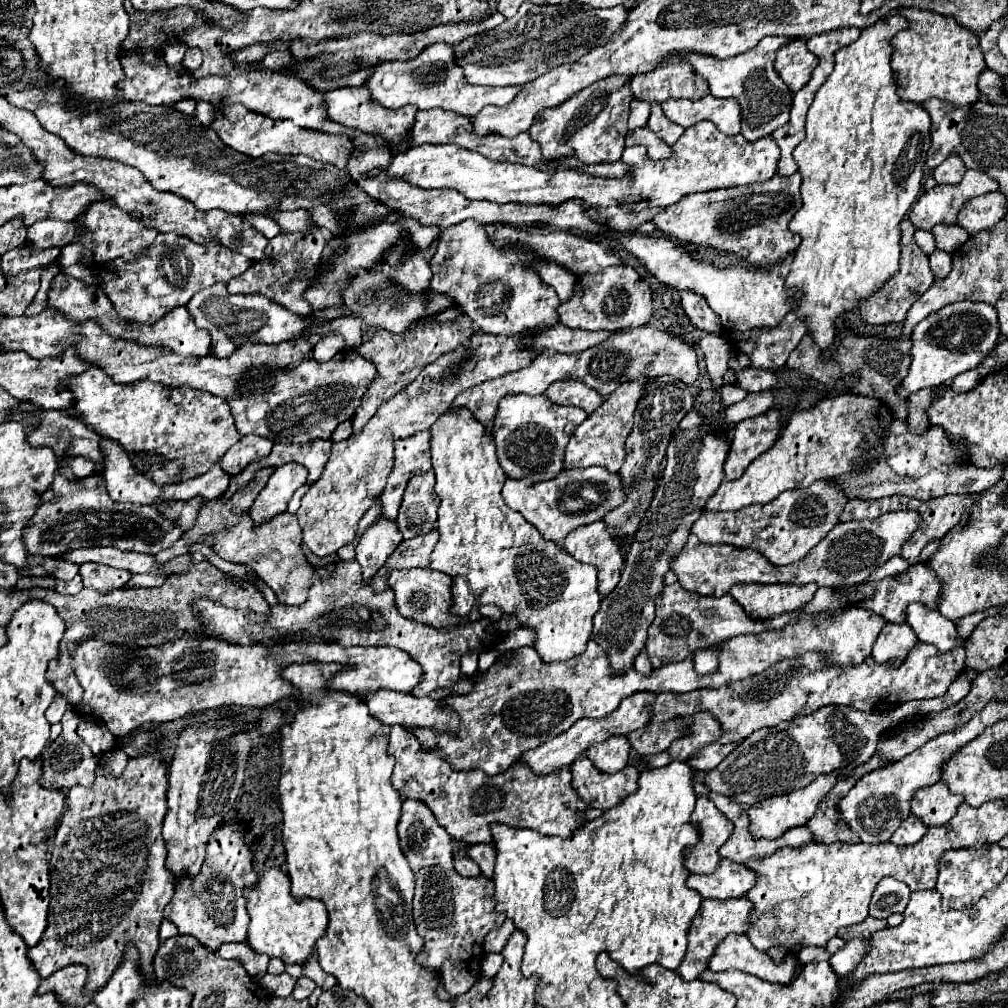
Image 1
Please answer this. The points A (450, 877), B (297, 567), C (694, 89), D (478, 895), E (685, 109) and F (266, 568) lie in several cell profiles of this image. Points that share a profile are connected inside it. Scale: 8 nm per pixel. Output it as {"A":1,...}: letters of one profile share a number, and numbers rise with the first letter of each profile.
{"A":1,"B":2,"C":3,"D":1,"E":4,"F":2}

